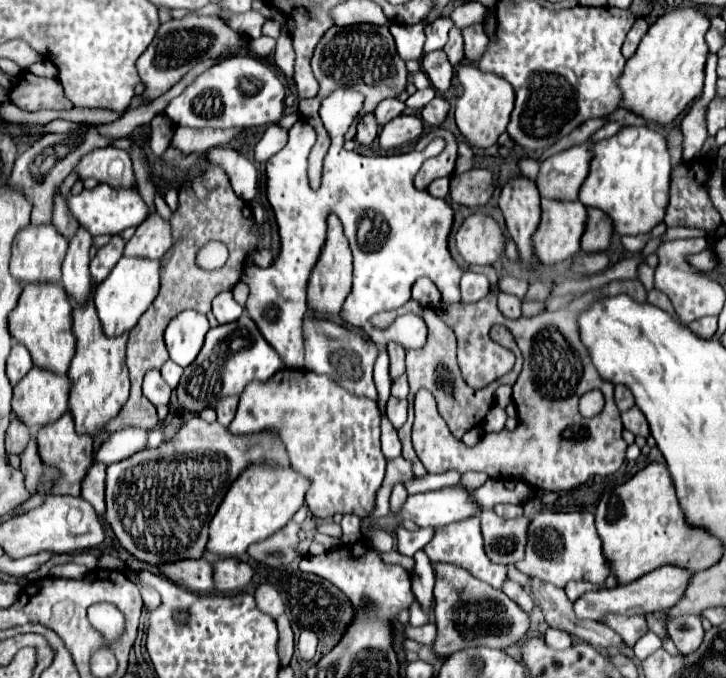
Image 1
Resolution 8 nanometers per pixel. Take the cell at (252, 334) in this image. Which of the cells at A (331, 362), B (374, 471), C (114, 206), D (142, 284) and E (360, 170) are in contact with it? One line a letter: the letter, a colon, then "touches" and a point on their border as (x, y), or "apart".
A: apart
B: touches (260, 380)
C: apart
D: apart
E: touches (265, 338)

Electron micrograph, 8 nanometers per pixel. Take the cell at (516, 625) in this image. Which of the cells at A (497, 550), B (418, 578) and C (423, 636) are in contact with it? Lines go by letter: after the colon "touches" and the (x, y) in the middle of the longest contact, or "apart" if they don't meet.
A: apart
B: touches (433, 589)
C: touches (436, 631)

